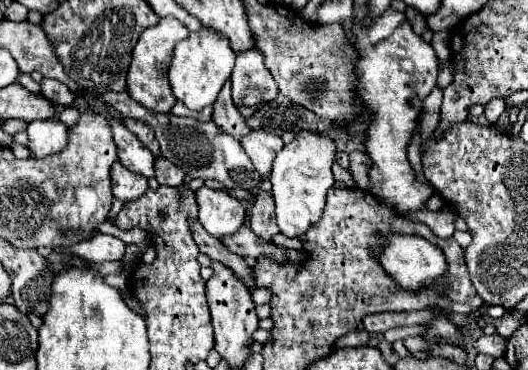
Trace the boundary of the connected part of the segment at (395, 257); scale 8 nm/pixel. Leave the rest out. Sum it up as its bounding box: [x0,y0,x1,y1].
[379,235,445,291]

